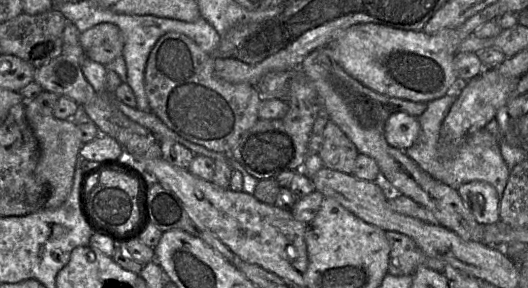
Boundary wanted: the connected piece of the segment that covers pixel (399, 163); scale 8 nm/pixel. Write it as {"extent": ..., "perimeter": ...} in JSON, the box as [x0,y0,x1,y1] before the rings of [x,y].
{"extent":[298,46,486,244],"perimeter":[[[330,46],[312,51],[298,70],[314,84],[330,120],[345,133],[358,153],[376,161],[382,175],[401,195],[412,198],[428,209],[439,225],[452,230],[462,239],[486,244],[482,224],[474,219],[457,190],[433,178],[405,150],[392,147],[385,139],[384,125],[390,115],[405,112],[418,117],[427,108],[427,103],[390,97],[369,89],[343,70],[335,60]]]}

